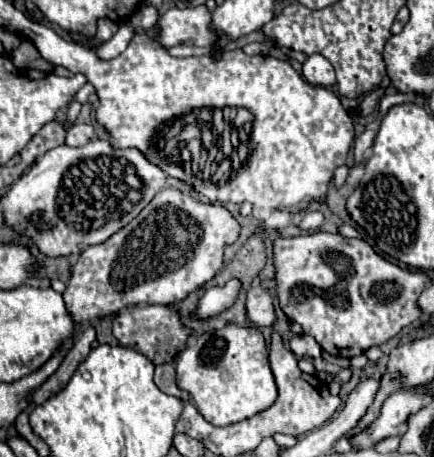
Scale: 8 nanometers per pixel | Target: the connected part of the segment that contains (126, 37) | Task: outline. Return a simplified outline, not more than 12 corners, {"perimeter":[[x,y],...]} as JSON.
{"perimeter":[[129,22],[96,50],[103,60],[119,56],[134,31]]}

